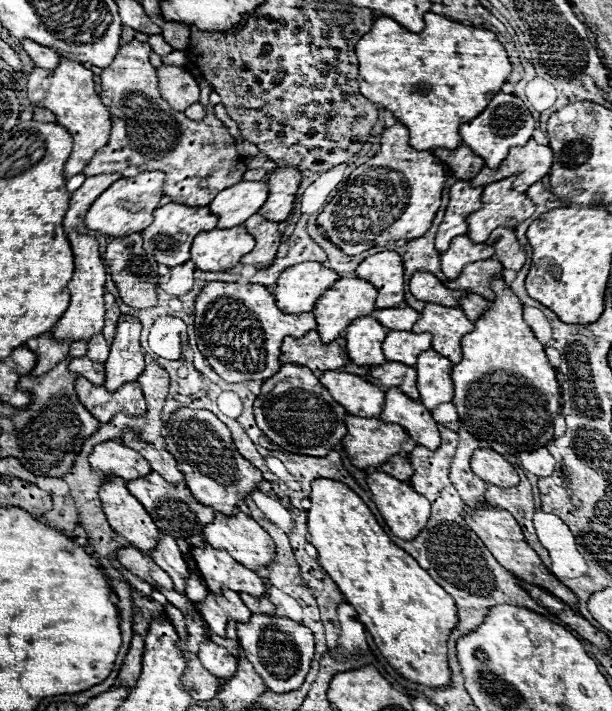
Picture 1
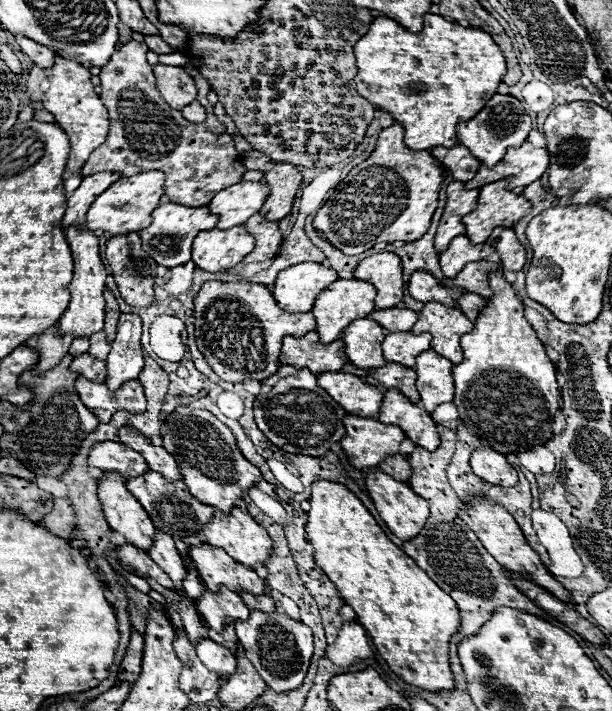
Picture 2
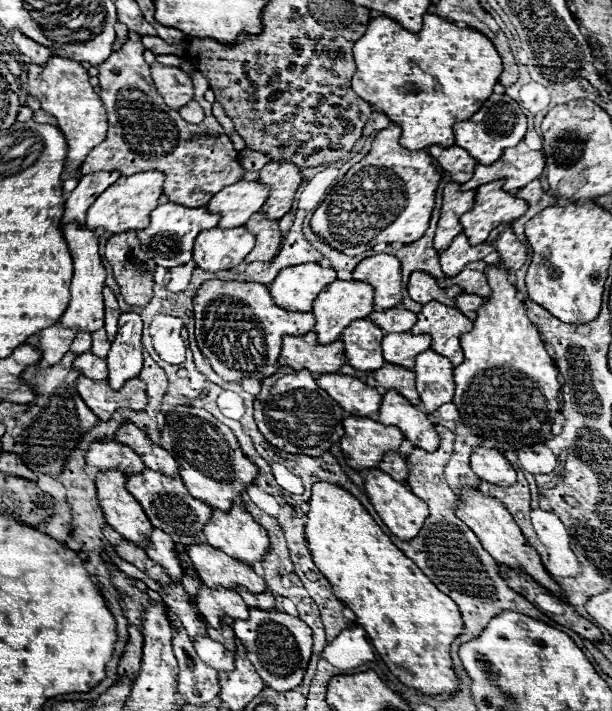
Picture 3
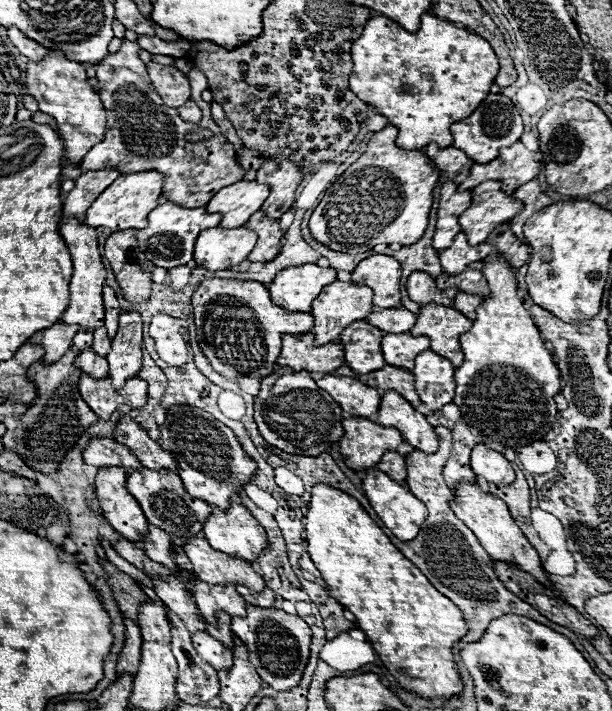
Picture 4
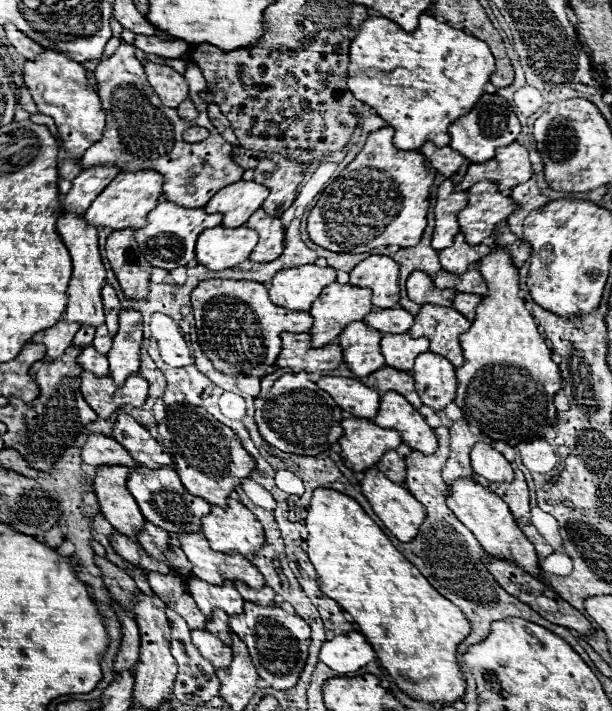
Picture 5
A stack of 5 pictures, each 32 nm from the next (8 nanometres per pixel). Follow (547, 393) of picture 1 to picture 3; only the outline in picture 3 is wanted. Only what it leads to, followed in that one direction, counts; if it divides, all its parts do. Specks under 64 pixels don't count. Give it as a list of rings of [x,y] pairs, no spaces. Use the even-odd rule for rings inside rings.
[[[502,262],[488,264],[486,278],[492,288],[490,298],[484,300],[484,306],[478,308],[478,316],[474,320],[474,328],[460,336],[460,344],[464,350],[464,362],[454,368],[456,394],[454,404],[460,410],[462,422],[476,430],[478,436],[494,442],[500,450],[520,450],[524,446],[532,446],[536,442],[546,442],[550,428],[554,424],[554,416],[558,412],[556,396],[560,394],[558,368],[554,360],[548,356],[544,342],[530,322],[524,304],[516,298],[514,282],[508,280],[508,270]]]

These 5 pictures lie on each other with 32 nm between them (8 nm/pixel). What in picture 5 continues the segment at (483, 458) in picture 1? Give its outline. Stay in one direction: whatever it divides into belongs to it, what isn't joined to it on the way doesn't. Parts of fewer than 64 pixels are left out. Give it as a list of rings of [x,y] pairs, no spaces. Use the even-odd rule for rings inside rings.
[[[476,442],[470,452],[472,468],[478,476],[486,478],[488,482],[510,482],[514,478],[510,462],[496,452],[490,444]]]

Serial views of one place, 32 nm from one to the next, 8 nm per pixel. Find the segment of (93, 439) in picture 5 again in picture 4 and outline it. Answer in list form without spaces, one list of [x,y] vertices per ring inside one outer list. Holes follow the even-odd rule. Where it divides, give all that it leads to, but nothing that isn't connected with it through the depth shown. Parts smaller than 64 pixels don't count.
[[[94,436],[90,438],[88,446],[82,452],[84,462],[96,468],[108,468],[108,466],[122,466],[128,472],[142,468],[140,462],[132,456],[132,452],[126,446],[120,446],[112,438],[102,438]]]

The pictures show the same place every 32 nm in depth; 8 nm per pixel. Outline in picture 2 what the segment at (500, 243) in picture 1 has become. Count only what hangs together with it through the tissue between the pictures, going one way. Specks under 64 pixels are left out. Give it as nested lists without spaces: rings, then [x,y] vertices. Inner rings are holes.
[[[506,226],[494,228],[490,238],[486,240],[486,244],[496,248],[496,252],[500,254],[502,268],[518,272],[524,266],[524,262],[526,262],[526,248],[518,242],[518,238],[516,238],[512,228],[506,228]]]

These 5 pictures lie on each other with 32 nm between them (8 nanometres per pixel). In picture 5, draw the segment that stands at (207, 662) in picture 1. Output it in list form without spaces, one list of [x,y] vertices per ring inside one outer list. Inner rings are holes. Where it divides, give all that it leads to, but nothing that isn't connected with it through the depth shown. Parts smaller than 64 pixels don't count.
[[[204,628],[192,630],[192,640],[194,640],[194,646],[200,650],[200,654],[204,654],[204,658],[208,658],[216,668],[228,666],[232,662],[230,646],[226,646],[220,638],[210,634],[208,630]]]

